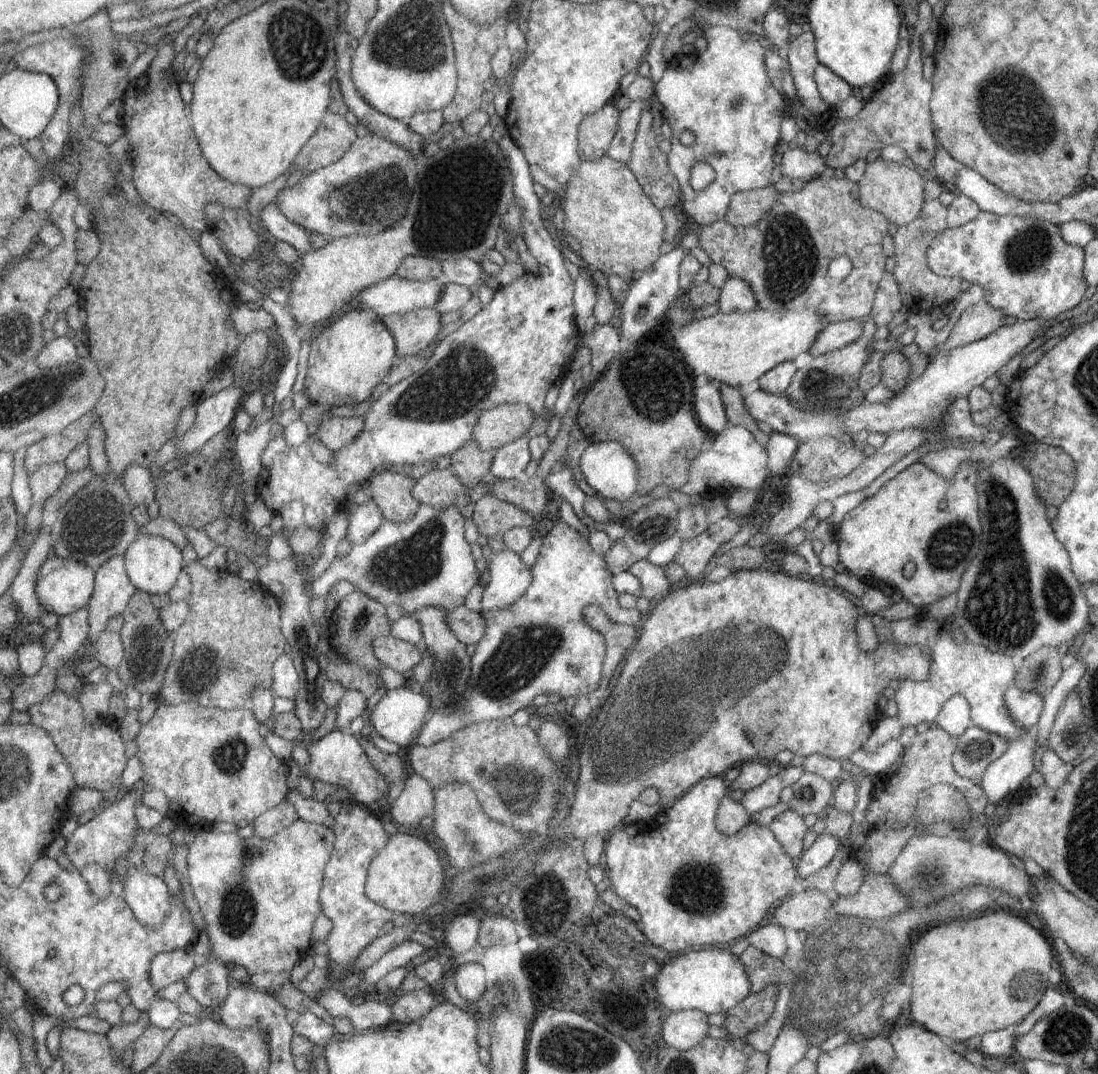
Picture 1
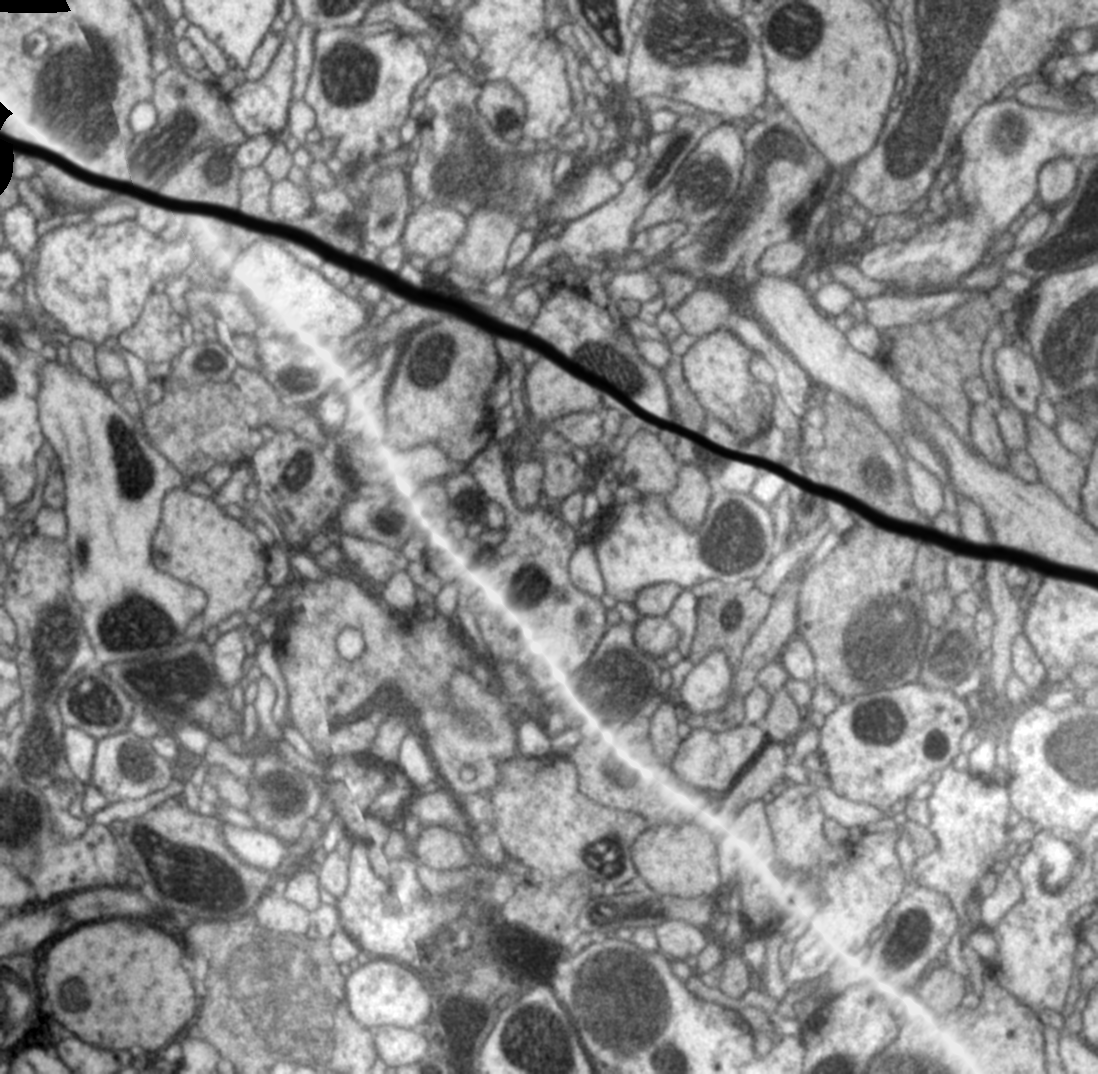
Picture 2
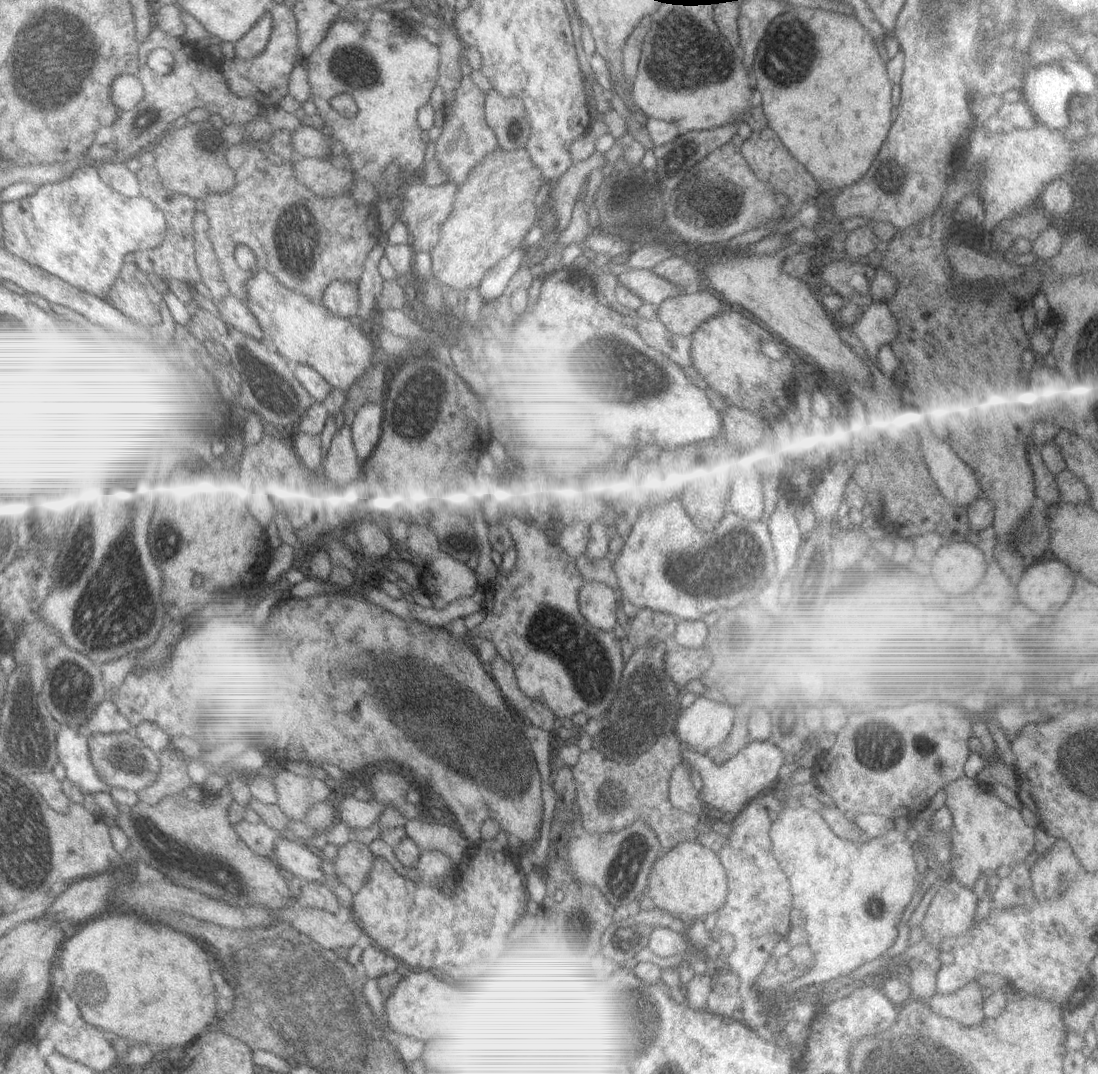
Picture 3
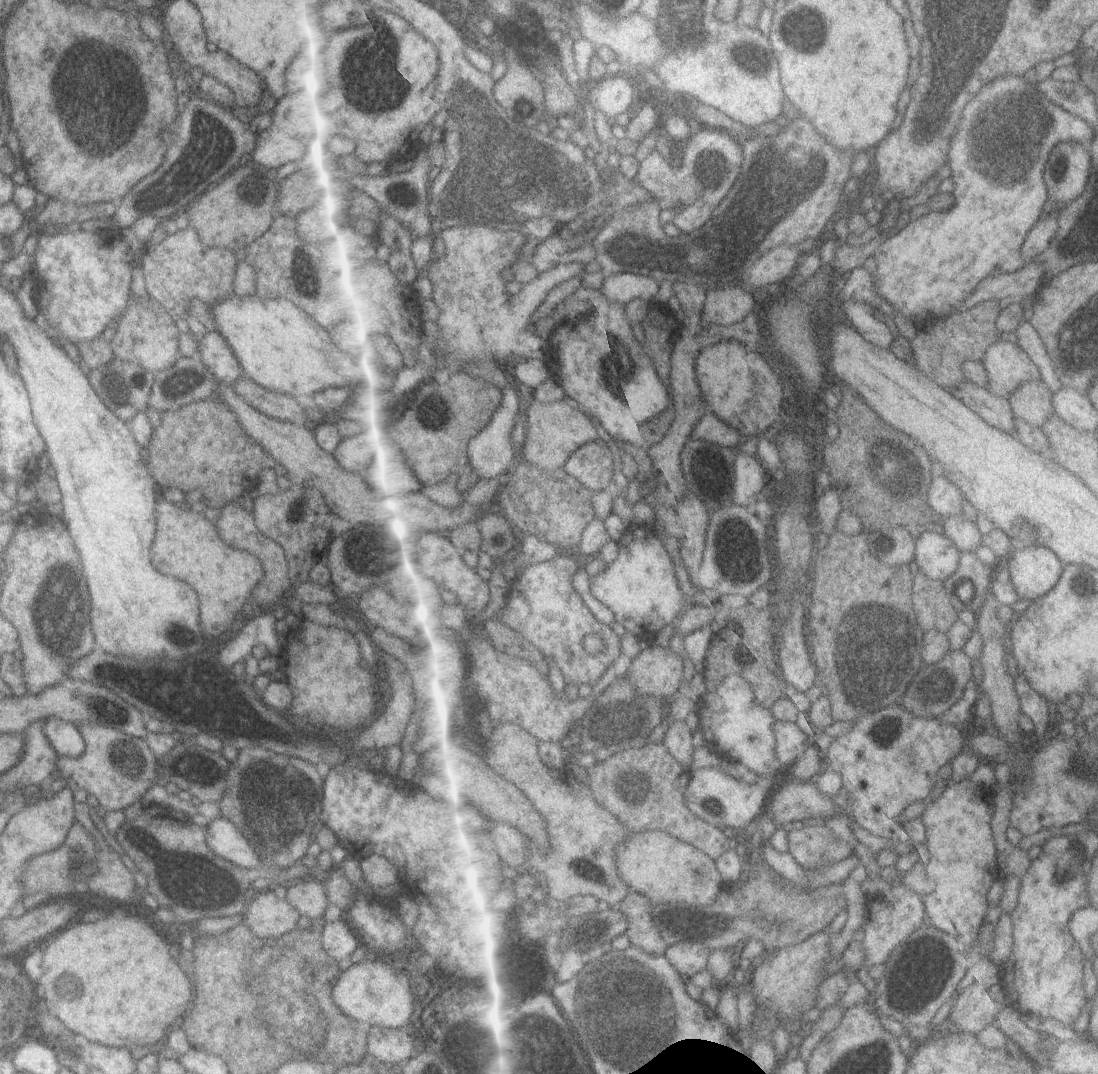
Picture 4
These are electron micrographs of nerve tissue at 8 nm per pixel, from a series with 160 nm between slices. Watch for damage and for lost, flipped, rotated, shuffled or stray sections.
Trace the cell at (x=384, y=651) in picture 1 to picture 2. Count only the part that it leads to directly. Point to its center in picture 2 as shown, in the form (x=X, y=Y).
(x=656, y=636)

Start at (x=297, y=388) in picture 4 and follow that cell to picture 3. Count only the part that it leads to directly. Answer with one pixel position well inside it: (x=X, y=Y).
(x=300, y=330)

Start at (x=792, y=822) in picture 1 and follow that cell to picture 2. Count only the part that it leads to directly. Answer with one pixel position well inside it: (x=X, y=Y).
(x=334, y=877)

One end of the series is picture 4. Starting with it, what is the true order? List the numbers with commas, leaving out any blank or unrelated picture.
4, 2, 3, 1

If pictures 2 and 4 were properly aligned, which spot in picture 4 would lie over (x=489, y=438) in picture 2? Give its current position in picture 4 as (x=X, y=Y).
(x=500, y=478)

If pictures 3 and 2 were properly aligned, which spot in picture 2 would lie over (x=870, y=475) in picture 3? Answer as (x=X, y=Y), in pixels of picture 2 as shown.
(x=833, y=471)

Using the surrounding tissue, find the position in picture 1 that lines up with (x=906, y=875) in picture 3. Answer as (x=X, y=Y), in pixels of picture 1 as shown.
(x=198, y=886)

